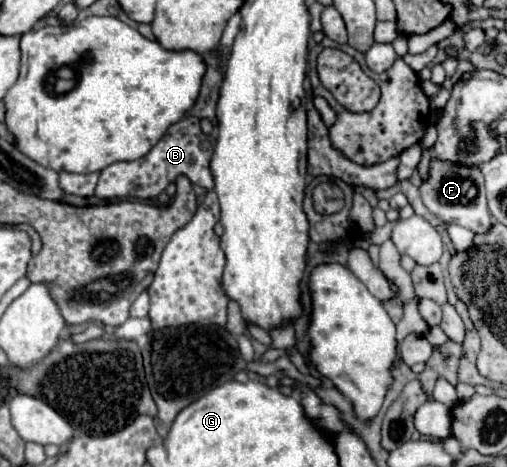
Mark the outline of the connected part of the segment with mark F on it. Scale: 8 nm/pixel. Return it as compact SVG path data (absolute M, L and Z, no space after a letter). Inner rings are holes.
M435 160L431 164L431 176L421 184L421 198L425 206L443 222L453 222L469 228L475 234L491 230L491 212L485 198L485 182L479 168L463 168L457 164L443 164Z

